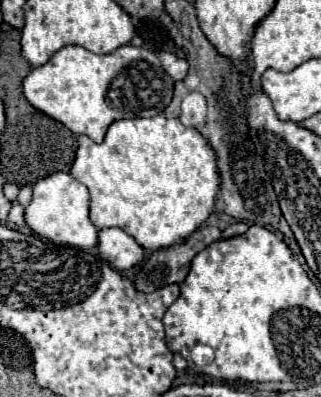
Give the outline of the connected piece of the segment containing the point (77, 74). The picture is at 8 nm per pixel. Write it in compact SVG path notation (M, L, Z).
M66 45L58 49L48 63L34 67L22 81L22 93L34 109L60 121L74 135L88 135L96 143L102 143L108 125L116 119L160 115L170 103L172 91L174 91L174 81L170 79L170 75L166 75L158 57L150 49L132 45L122 45L108 55L94 55L92 51L80 45Z

